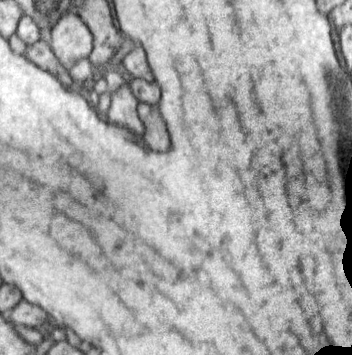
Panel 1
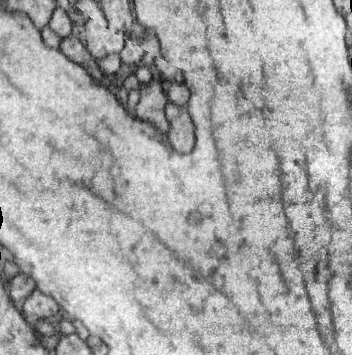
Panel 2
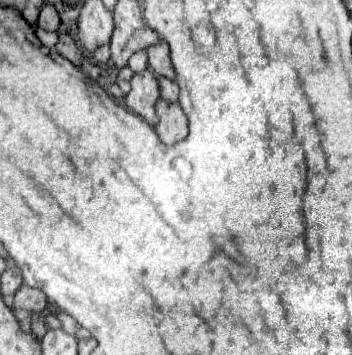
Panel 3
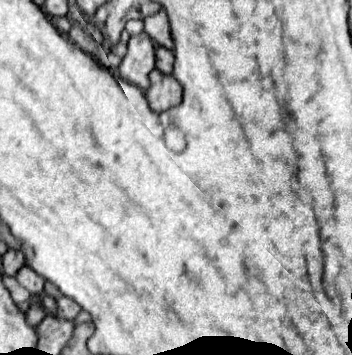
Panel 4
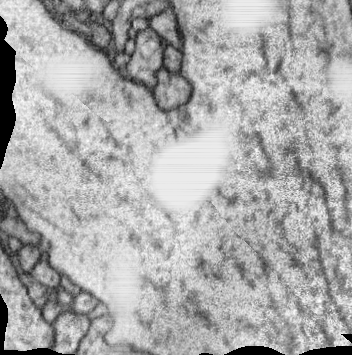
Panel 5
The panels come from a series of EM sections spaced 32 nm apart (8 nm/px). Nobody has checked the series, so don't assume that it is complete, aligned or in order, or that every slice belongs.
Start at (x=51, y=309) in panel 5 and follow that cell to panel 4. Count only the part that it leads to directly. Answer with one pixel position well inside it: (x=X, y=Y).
(x=36, y=314)

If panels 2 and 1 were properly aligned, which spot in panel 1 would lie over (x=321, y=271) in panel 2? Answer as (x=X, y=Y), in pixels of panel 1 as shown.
(x=304, y=260)

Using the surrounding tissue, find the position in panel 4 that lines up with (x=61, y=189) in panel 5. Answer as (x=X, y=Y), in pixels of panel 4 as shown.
(x=47, y=194)

